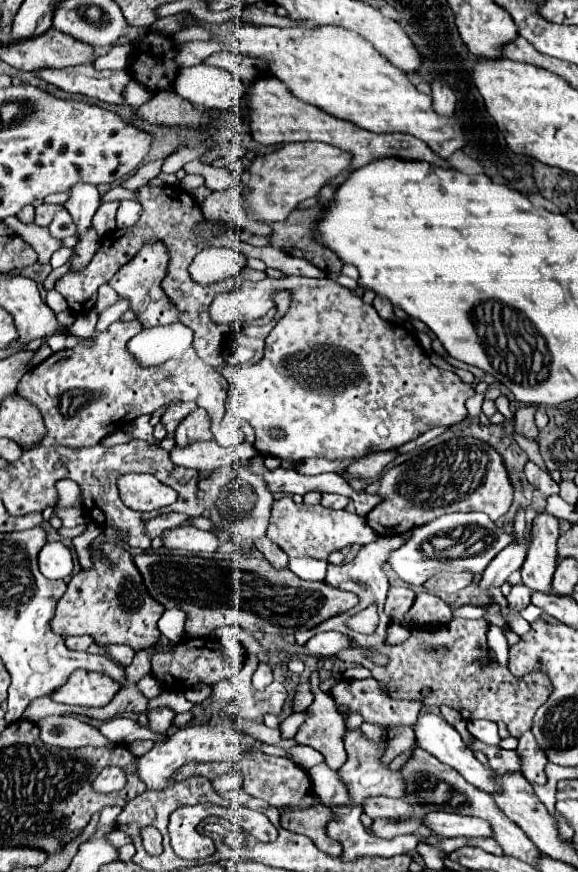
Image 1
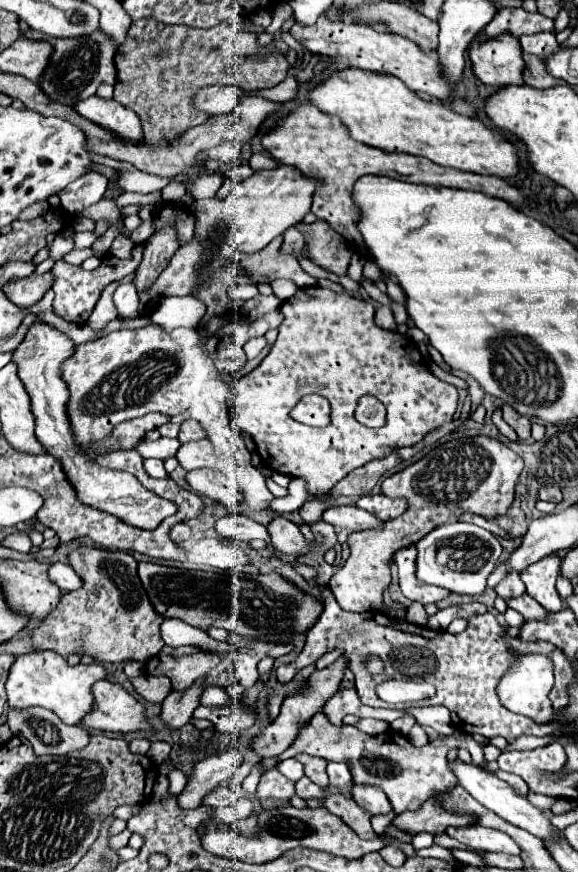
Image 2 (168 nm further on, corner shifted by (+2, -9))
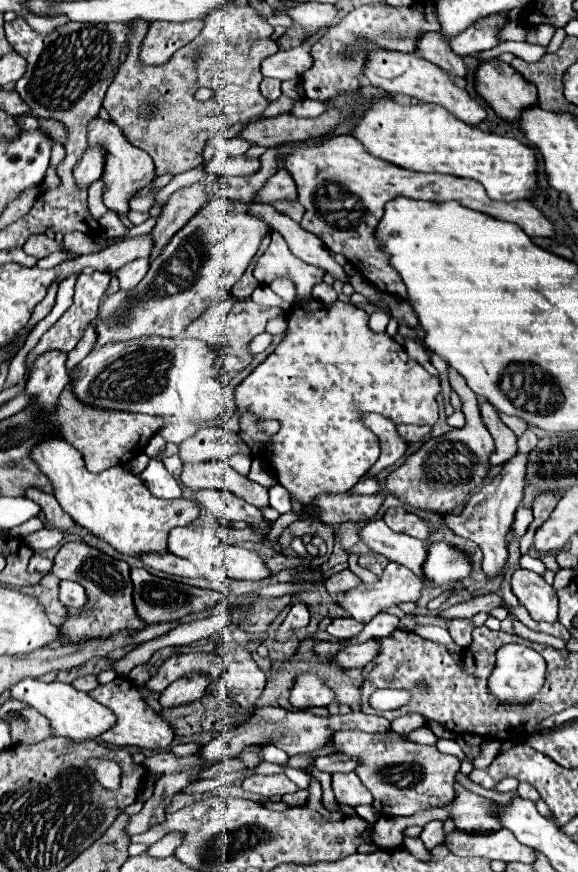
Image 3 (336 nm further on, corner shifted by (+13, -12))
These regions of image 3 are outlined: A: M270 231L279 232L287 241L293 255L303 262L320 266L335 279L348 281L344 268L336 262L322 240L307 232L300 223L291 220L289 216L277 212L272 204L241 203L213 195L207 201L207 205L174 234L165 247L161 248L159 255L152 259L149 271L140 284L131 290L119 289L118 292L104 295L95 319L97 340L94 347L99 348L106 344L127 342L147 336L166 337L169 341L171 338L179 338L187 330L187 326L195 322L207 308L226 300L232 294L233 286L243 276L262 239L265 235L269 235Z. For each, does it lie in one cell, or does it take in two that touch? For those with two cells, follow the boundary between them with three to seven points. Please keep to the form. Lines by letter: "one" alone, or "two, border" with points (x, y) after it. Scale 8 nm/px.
A: two, border (251, 204), (247, 211), (260, 217), (267, 224), (269, 231)

